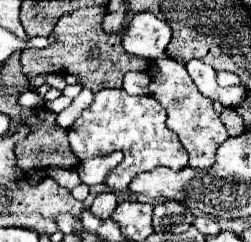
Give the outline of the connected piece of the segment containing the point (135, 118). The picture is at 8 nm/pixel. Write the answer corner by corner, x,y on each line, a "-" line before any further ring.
103,89
95,93
93,105
87,107
69,129
71,151
75,151
79,159
123,151
125,159
105,179
109,189
115,193
125,191
135,175
151,171
155,167
165,165
179,171
187,167
187,151
179,143
177,135
167,129
165,115
167,111
153,97
129,95
123,89

